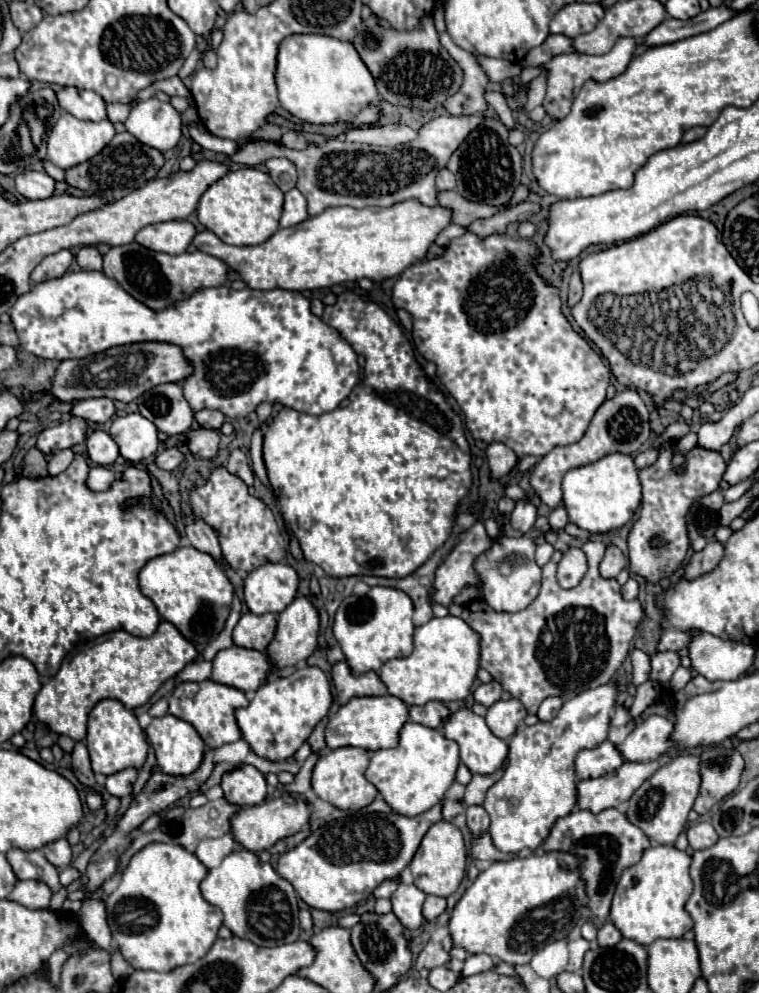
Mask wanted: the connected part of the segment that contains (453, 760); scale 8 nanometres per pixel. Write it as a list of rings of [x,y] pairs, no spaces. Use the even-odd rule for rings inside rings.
[[[408,721],[400,731],[400,743],[396,749],[380,749],[372,753],[366,779],[378,789],[392,811],[404,817],[416,817],[444,799],[454,783],[458,763],[458,743],[446,739],[438,729]]]

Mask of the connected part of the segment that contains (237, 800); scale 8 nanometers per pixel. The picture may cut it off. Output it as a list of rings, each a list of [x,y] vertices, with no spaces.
[[[250,765],[236,767],[222,777],[224,799],[238,807],[260,805],[266,799],[266,779],[264,775]]]

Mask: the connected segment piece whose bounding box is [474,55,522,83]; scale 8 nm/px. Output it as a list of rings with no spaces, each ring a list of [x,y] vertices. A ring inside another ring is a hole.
[[[474,55],[478,65],[484,69],[484,73],[488,75],[490,81],[500,83],[504,79],[514,79],[520,75],[522,65],[520,63],[510,63],[504,59],[494,59],[494,57],[486,57],[486,55]]]

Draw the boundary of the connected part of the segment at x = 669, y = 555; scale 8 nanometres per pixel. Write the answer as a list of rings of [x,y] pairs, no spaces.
[[[674,447],[660,451],[656,463],[640,469],[642,483],[642,507],[640,517],[634,521],[628,533],[628,557],[630,573],[644,577],[648,583],[660,583],[664,577],[670,577],[682,565],[686,551],[690,547],[686,513],[694,501],[718,489],[726,463],[718,451],[708,451],[704,447],[694,447],[684,455],[684,467],[674,465]]]

